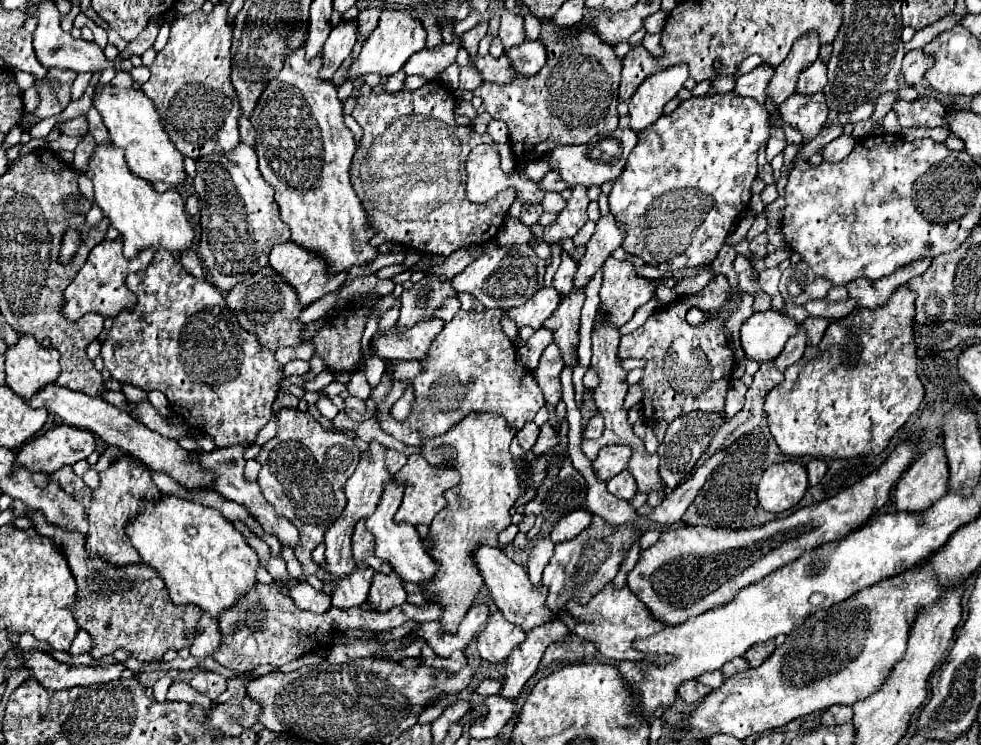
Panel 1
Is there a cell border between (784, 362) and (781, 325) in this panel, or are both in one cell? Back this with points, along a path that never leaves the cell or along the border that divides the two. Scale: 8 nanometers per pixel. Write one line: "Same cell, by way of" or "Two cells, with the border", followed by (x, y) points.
Two cells, with the border (774, 361), (777, 359), (777, 356), (779, 356), (779, 354), (784, 350), (787, 340), (795, 336), (796, 331), (799, 329), (800, 325)

